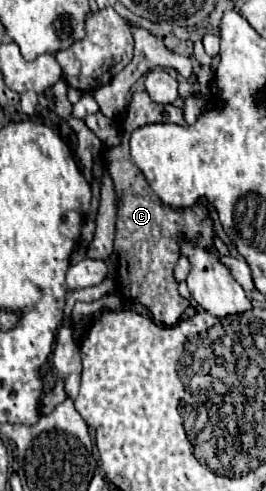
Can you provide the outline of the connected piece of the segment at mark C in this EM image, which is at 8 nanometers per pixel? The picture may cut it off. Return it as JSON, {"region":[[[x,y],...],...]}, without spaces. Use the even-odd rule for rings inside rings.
{"region":[[[145,91],[133,93],[131,103],[127,105],[127,111],[119,121],[121,143],[115,147],[105,147],[105,151],[103,151],[107,171],[113,179],[115,193],[117,193],[115,253],[119,255],[119,277],[117,277],[117,287],[113,293],[107,293],[105,297],[97,299],[93,303],[77,301],[72,312],[75,317],[79,317],[79,315],[91,317],[106,309],[119,309],[123,297],[129,297],[135,303],[145,305],[151,311],[155,321],[171,327],[179,321],[183,311],[189,307],[189,301],[179,295],[177,281],[173,277],[173,267],[175,267],[177,259],[181,257],[177,237],[183,235],[187,241],[193,241],[197,247],[209,249],[209,247],[213,247],[215,227],[213,227],[213,221],[211,221],[205,205],[201,205],[201,203],[195,203],[189,209],[173,209],[169,205],[163,205],[163,201],[151,191],[143,173],[137,169],[137,165],[133,165],[131,155],[129,155],[129,137],[141,125],[155,123],[155,121],[185,125],[183,109],[175,107],[175,105],[159,105]]]}

